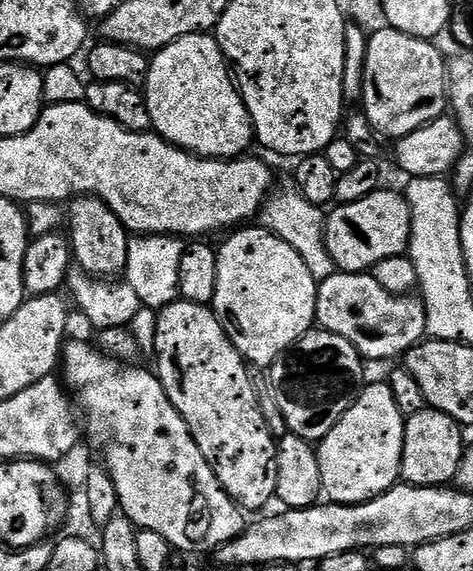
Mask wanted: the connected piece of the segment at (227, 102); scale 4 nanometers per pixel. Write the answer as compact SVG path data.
M191 33L179 37L165 49L155 50L148 67L148 80L144 82L142 92L150 107L152 129L179 149L194 153L197 157L231 159L245 156L251 150L248 148L254 145L254 130L248 108L234 80L233 70L215 36L208 33Z

